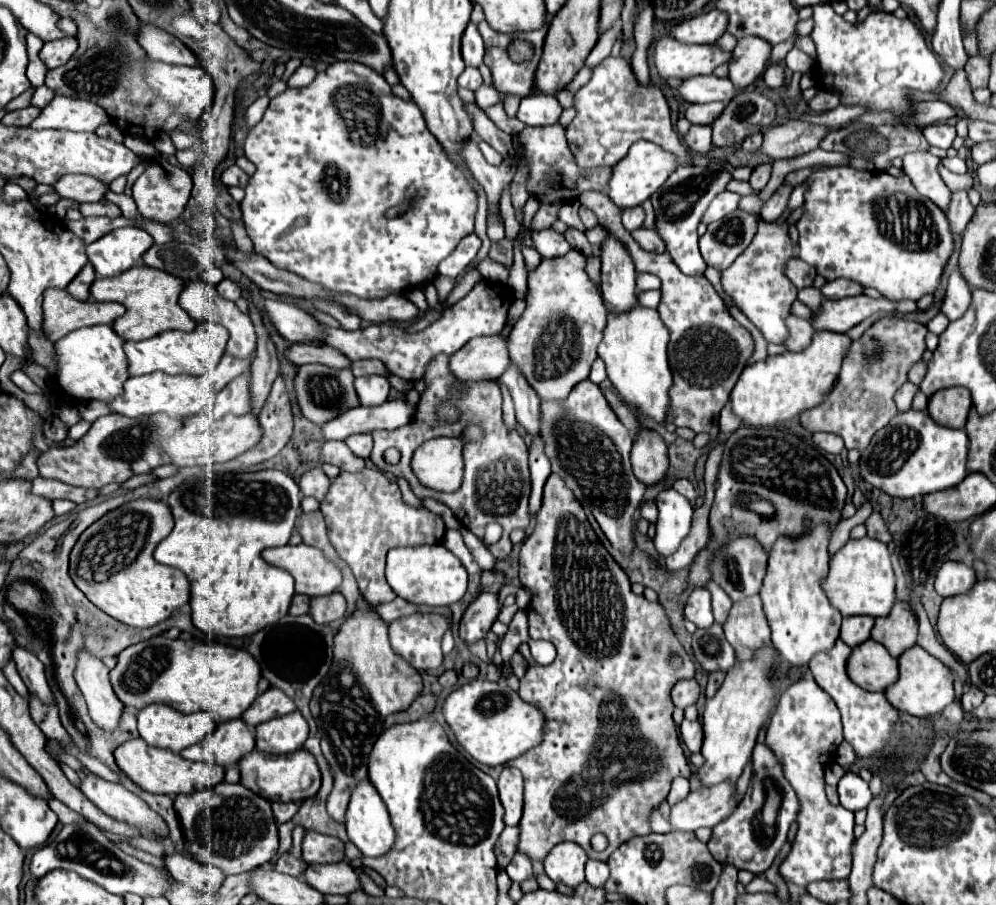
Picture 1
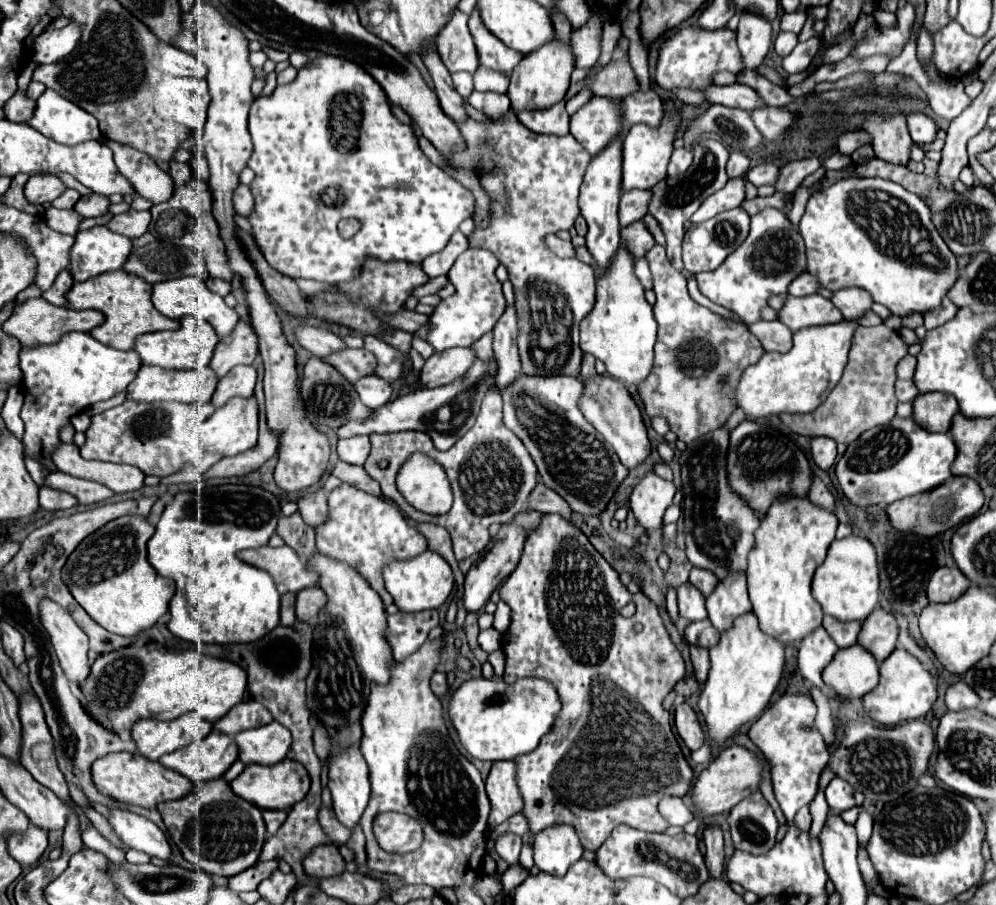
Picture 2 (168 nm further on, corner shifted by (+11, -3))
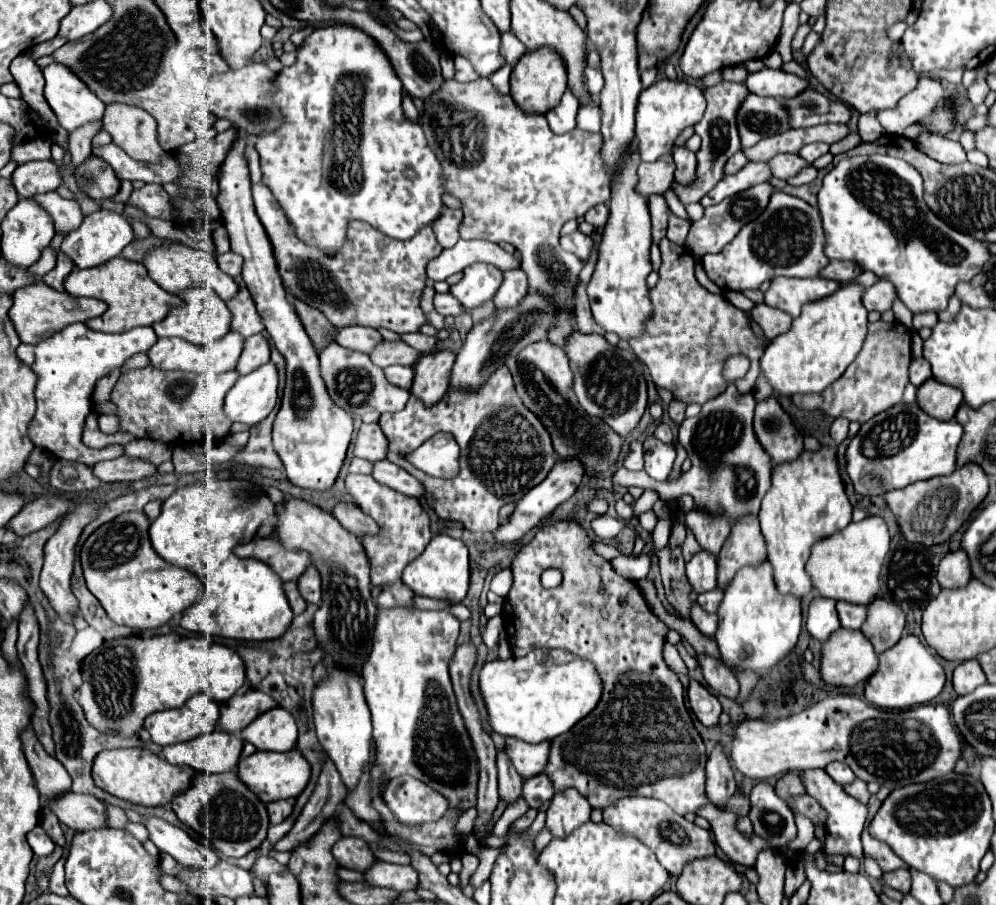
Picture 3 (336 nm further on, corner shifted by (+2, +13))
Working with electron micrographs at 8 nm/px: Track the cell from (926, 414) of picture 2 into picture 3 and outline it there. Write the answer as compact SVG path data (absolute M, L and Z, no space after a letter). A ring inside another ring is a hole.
M934 378L926 380L918 388L918 406L936 420L950 420L954 418L958 406L962 404L962 392L954 386L942 384Z

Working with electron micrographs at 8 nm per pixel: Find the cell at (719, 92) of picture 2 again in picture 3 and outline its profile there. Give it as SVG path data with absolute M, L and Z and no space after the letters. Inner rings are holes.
M762 68L760 72L748 74L744 84L752 94L772 96L772 98L798 96L798 92L806 88L806 82L796 74L788 74L784 70L770 70L770 68Z

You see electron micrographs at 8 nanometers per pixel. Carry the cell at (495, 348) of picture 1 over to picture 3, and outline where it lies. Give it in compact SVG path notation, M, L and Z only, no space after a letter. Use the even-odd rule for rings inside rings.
M436 350L426 356L422 356L414 368L414 384L412 394L418 396L424 404L434 404L440 398L436 398L436 386L446 382L446 376L450 374L450 368L454 366L456 354L452 350Z

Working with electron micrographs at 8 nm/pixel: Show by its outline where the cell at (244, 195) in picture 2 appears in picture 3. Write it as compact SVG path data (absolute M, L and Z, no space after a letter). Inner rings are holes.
M252 184L252 194L254 194L256 214L260 216L260 222L264 224L268 238L274 246L274 256L278 260L284 286L292 296L298 296L300 300L306 300L306 304L314 304L314 308L324 312L324 316L332 322L332 326L344 328L344 326L360 324L370 328L388 328L398 334L404 334L404 332L418 332L418 328L426 324L426 316L420 308L420 294L426 286L426 264L432 258L436 258L436 236L432 228L422 228L422 232L418 232L414 240L402 242L402 240L388 238L386 234L378 232L366 222L352 220L346 236L346 248L342 248L342 252L338 252L336 256L326 256L324 252L318 252L318 248L310 248L294 236L280 204L274 200L268 186Z

